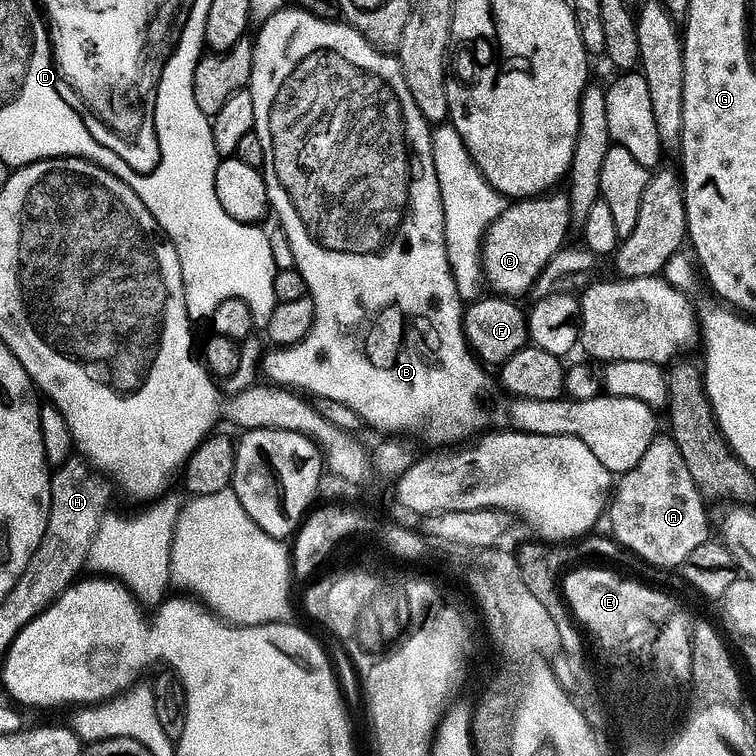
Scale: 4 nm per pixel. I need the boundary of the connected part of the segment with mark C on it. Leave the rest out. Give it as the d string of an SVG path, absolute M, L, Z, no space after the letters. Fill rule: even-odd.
M553 195L551 197L552 204L547 204L547 199L536 198L531 202L516 202L507 209L507 218L501 218L488 229L488 235L484 243L484 251L482 259L484 261L484 278L487 287L491 289L495 295L501 298L520 298L516 296L527 297L531 293L532 288L536 284L536 280L543 273L544 268L558 253L565 249L569 243L568 231L574 228L572 223L572 207L568 201L567 195ZM508 219L520 220L520 232L516 228L512 228L512 224Z

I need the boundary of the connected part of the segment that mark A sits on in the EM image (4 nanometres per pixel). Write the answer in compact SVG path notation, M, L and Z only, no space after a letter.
M668 434L657 435L656 439L652 441L651 446L646 450L646 454L642 454L642 458L636 466L631 468L629 472L623 473L619 477L620 485L616 488L616 493L612 496L612 505L608 508L608 524L612 527L610 530L610 536L625 552L636 557L637 560L643 560L645 565L653 568L662 568L665 570L679 570L684 567L693 559L692 556L696 551L703 549L709 542L704 538L704 526L710 522L707 511L701 511L700 508L705 504L700 490L697 488L697 484L694 478L691 477L690 469L686 466L686 461L682 458L682 450L675 444L673 437Z

